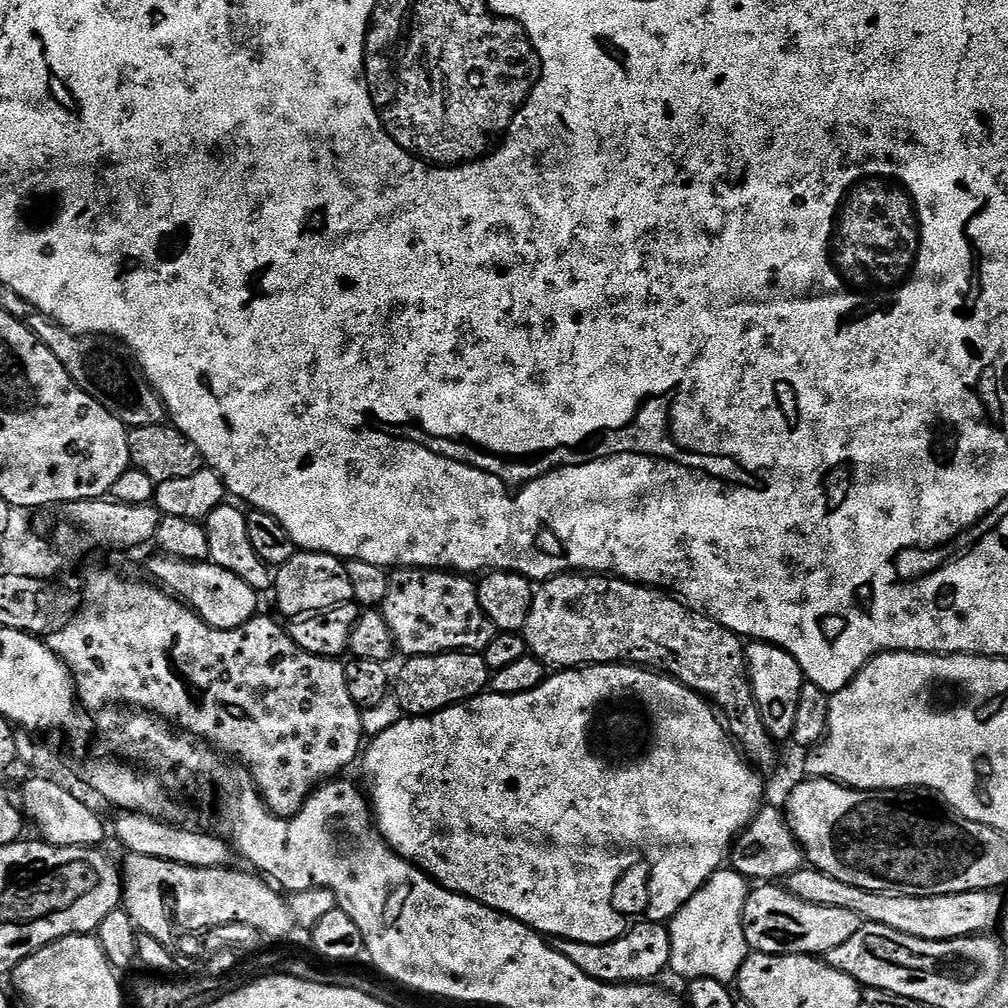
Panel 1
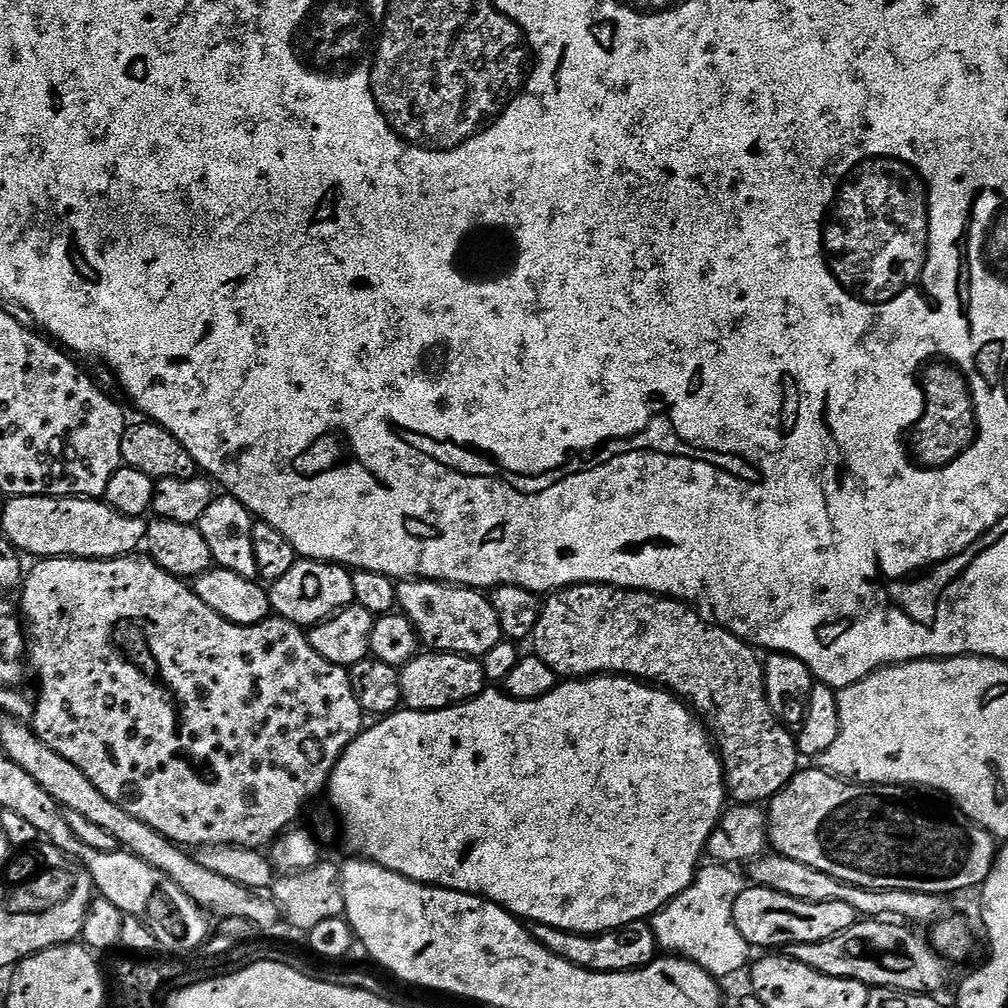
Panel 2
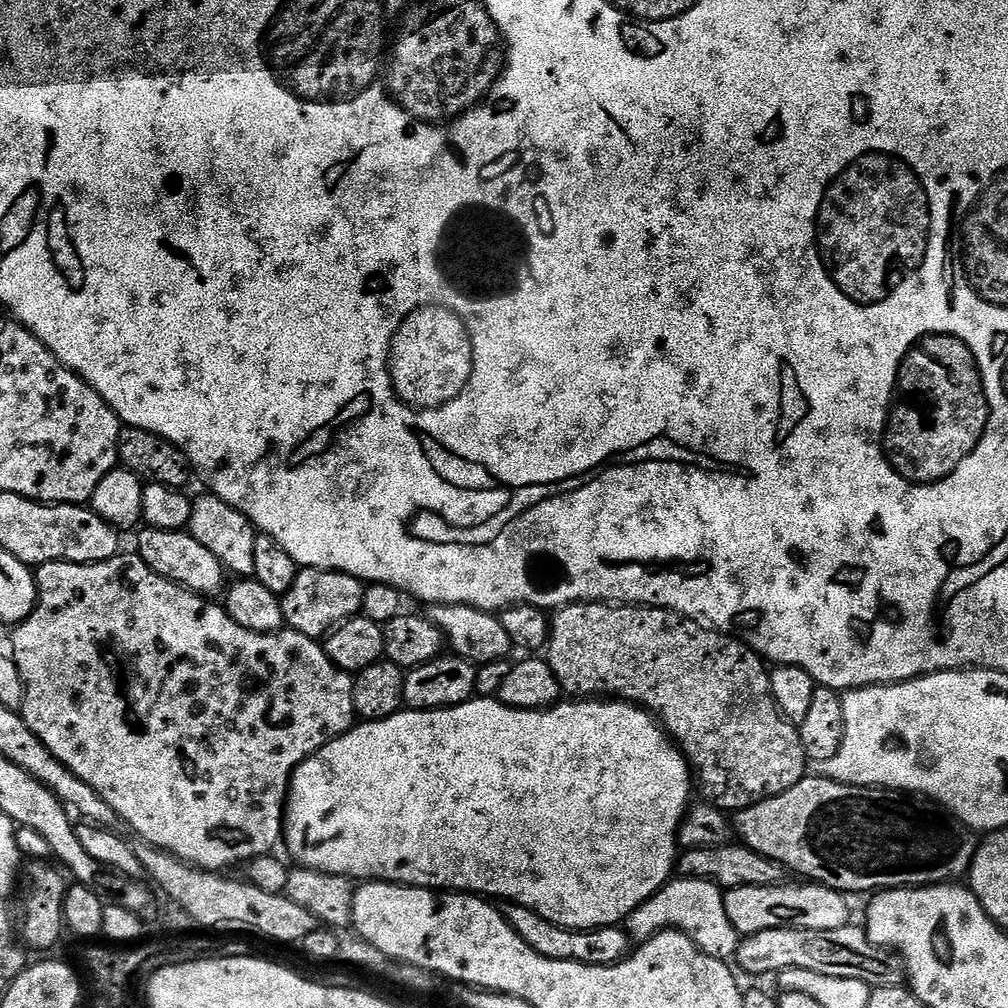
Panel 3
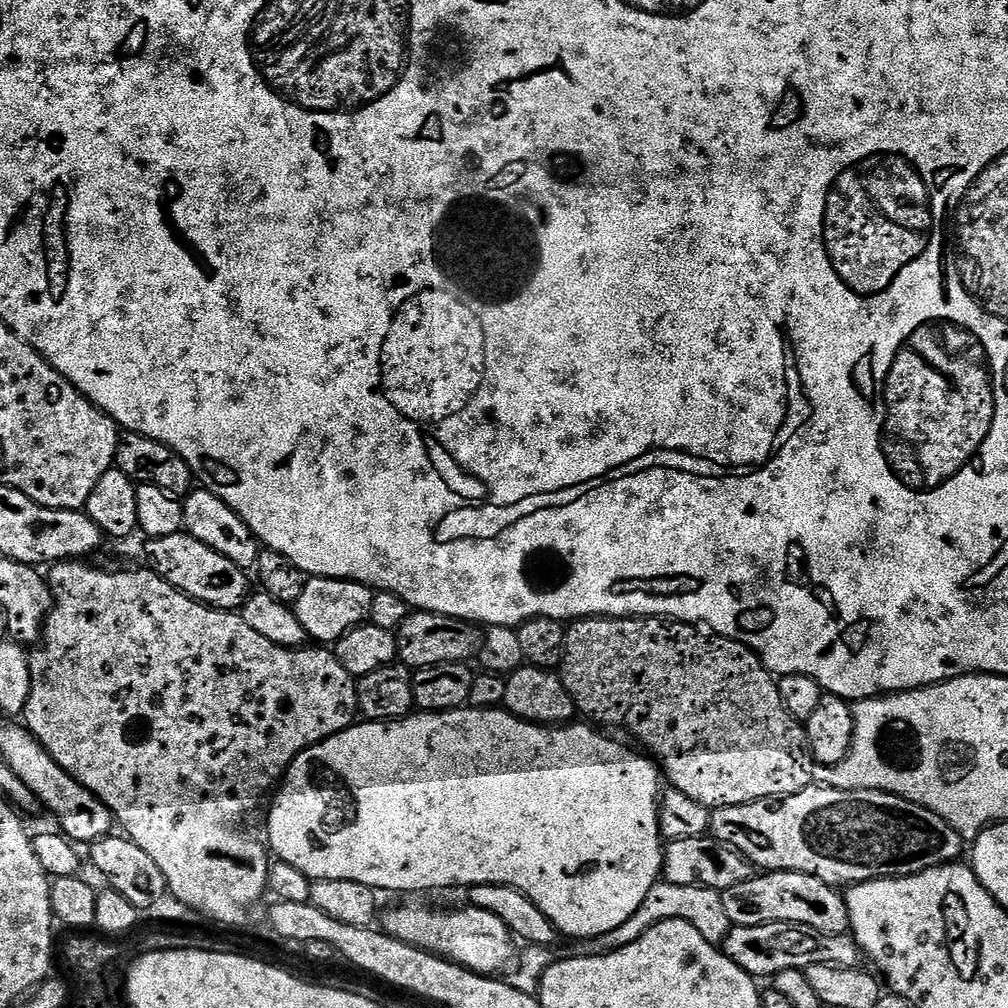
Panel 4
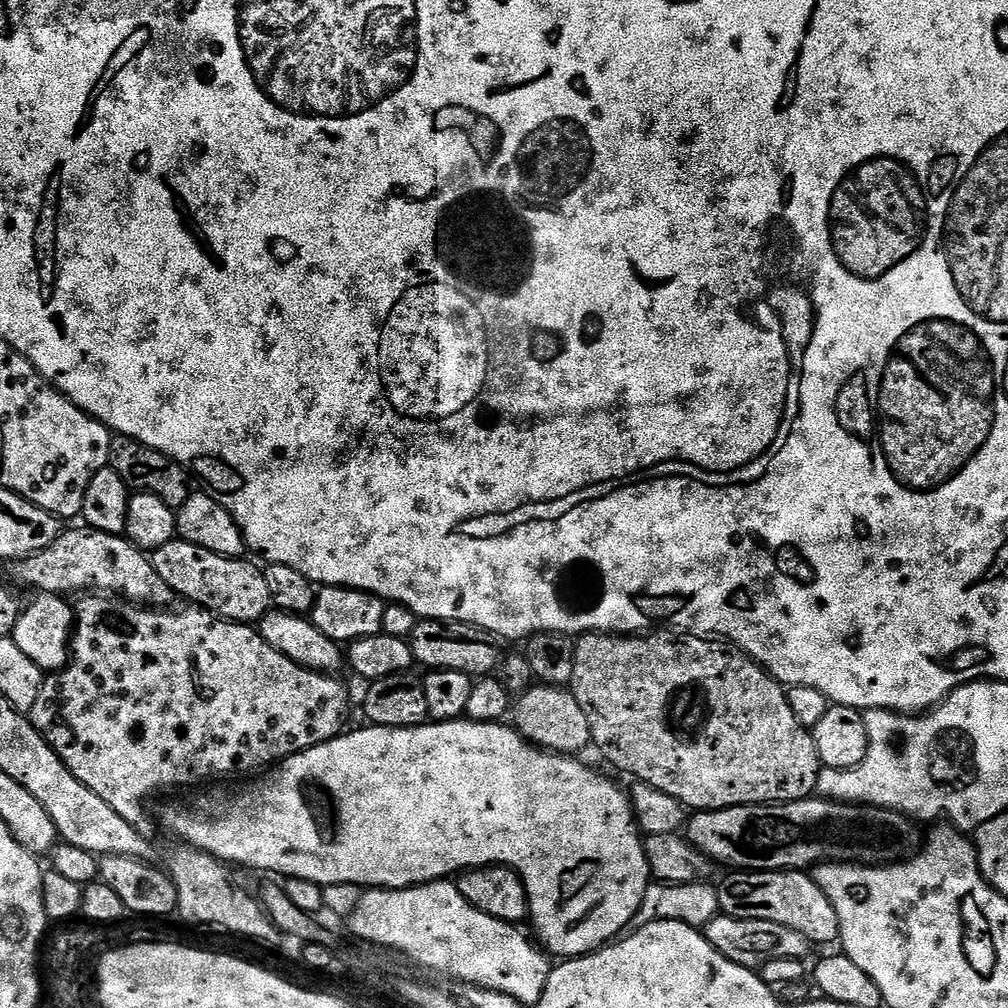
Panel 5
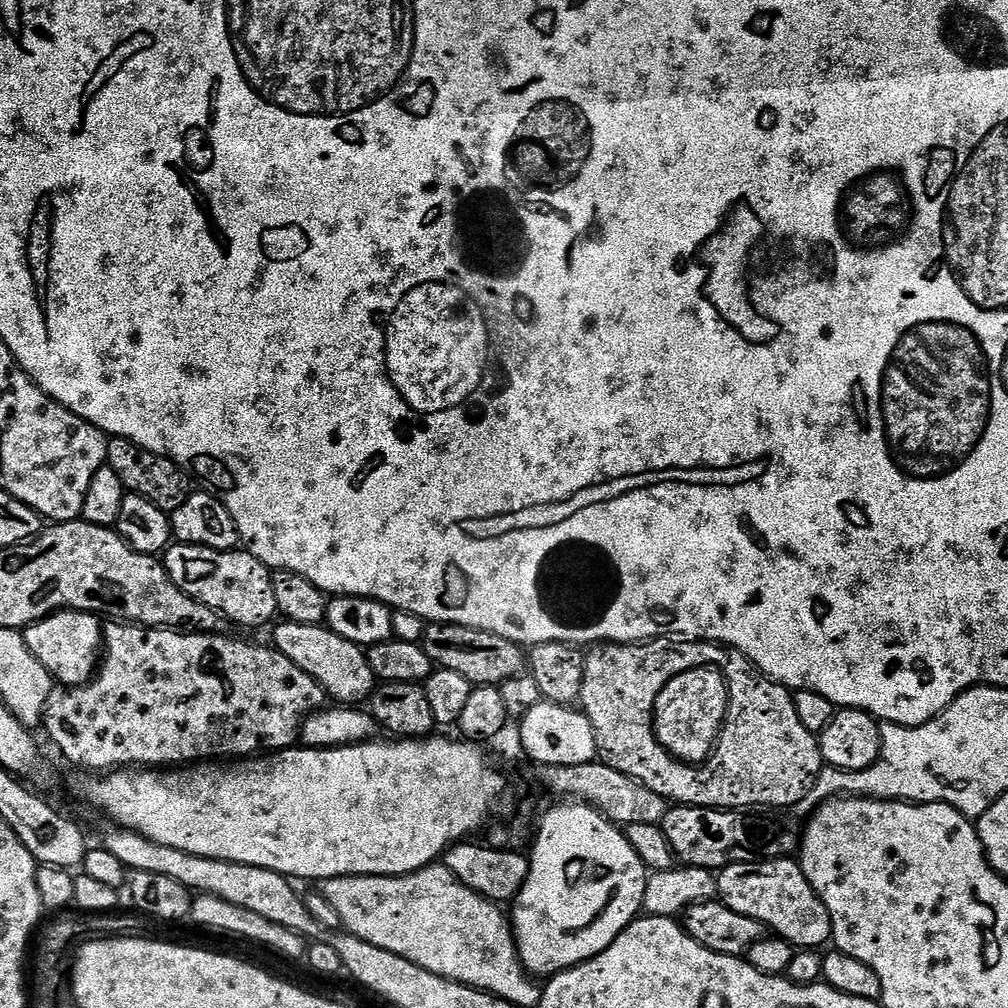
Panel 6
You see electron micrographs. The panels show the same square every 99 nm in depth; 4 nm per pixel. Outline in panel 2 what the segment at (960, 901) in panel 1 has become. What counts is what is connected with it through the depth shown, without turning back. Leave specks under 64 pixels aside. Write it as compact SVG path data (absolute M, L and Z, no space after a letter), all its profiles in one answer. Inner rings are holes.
M765 854L760 859L751 861L747 868L747 879L755 887L774 890L778 894L786 894L786 898L798 898L802 902L846 902L846 906L854 906L856 913L864 918L899 918L901 921L913 920L916 924L931 926L937 920L945 919L950 912L948 896L935 896L906 890L859 888L842 882L830 874L822 874L822 870L814 870L814 866L794 862L794 858L786 858L779 854Z

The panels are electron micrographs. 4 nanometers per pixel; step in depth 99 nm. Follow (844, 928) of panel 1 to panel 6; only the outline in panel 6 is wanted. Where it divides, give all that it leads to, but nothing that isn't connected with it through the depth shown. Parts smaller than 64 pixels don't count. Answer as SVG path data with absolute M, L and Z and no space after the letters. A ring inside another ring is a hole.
M781 858L779 860L763 859L754 864L729 864L719 869L716 878L716 891L719 899L730 910L738 914L746 914L746 918L754 918L759 924L763 924L765 929L772 928L777 937L788 941L797 950L820 950L823 944L826 945L832 938L832 923L830 914L826 906L818 898L818 894L806 882L802 874L799 863L792 858Z

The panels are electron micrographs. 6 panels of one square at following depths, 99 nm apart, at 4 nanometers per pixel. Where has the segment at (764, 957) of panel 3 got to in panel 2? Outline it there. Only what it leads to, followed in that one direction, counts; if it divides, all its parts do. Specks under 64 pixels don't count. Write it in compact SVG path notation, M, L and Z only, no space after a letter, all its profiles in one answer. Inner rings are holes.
M864 918L850 926L850 930L834 934L834 938L826 938L822 942L794 944L790 955L792 959L822 974L834 978L850 978L872 988L890 988L897 992L921 994L939 993L939 988L948 984L949 965L927 939L919 940L914 933L899 926L904 927L896 922Z

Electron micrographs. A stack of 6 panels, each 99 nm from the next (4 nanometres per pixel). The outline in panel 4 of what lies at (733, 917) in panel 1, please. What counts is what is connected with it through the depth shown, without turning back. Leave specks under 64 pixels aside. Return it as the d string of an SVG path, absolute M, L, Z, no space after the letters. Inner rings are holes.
M658 882L646 894L642 906L638 906L638 910L634 910L634 914L630 914L630 918L626 918L626 922L622 922L622 926L617 926L615 930L597 936L594 941L595 945L600 946L601 953L616 952L630 942L638 942L638 938L642 938L642 934L646 934L646 930L650 930L663 920L690 922L690 926L694 926L694 930L698 930L698 934L702 934L702 938L706 938L715 945L719 945L733 927L730 918L726 918L726 910L722 907L722 898L719 892L702 886L674 886Z

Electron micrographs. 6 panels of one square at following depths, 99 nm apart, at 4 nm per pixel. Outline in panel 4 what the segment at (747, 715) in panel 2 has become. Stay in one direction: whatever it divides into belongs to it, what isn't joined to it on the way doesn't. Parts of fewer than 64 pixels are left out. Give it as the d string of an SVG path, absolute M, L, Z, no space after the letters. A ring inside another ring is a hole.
M589 616L582 620L571 621L567 625L558 675L562 686L566 686L566 694L570 694L576 711L581 717L605 729L625 728L637 740L635 743L656 761L663 779L671 787L682 790L682 794L686 794L686 798L694 798L694 802L702 802L702 806L706 806L709 810L749 804L755 800L772 802L777 798L798 794L813 783L814 761L808 750L808 734L805 725L795 720L786 710L786 706L782 706L782 694L777 677L765 668L756 653L737 640L725 640L723 636L705 634L691 624L659 616Z

